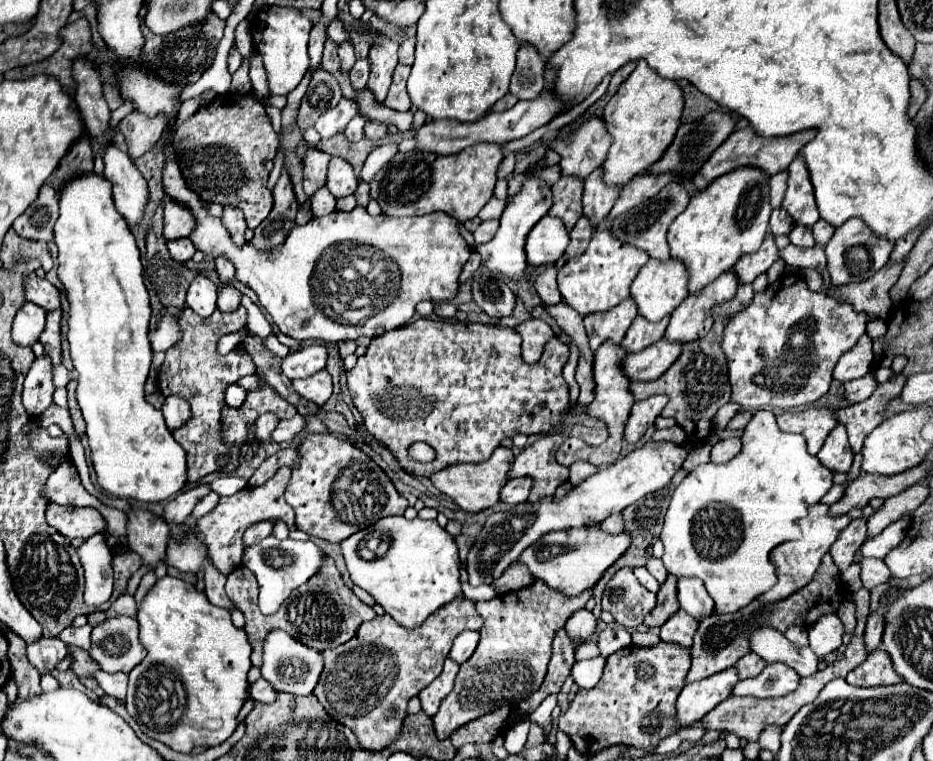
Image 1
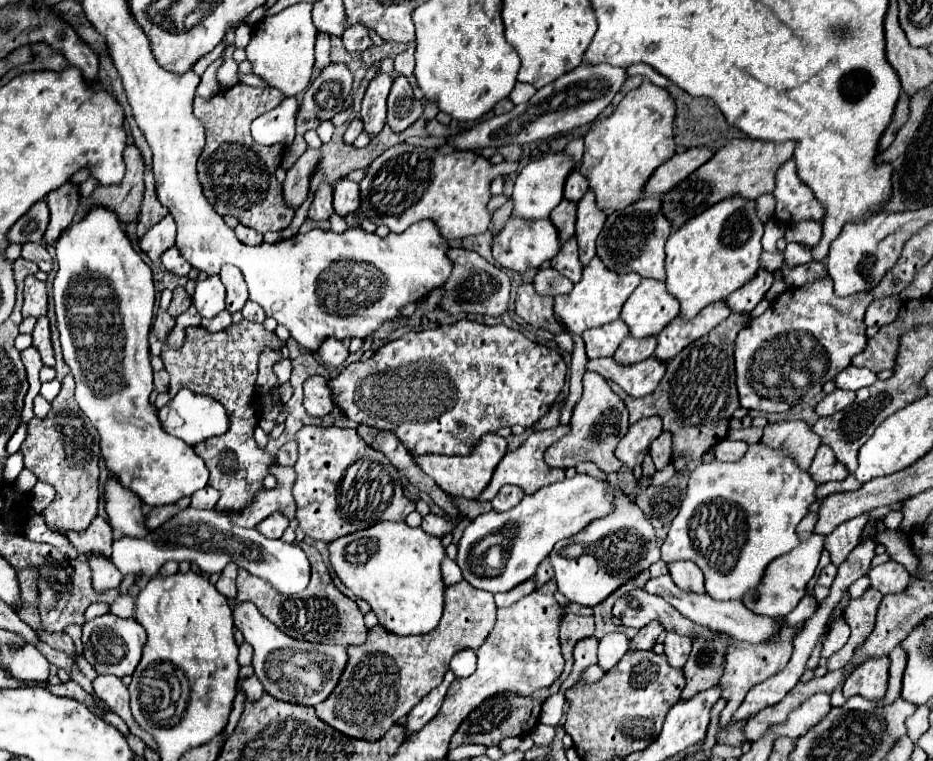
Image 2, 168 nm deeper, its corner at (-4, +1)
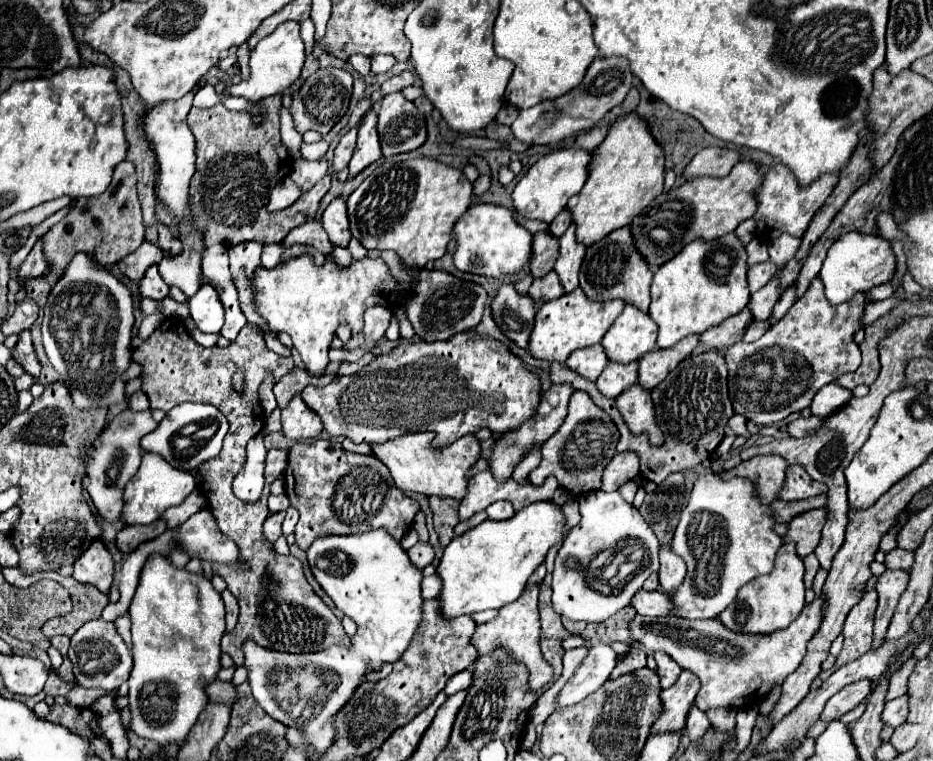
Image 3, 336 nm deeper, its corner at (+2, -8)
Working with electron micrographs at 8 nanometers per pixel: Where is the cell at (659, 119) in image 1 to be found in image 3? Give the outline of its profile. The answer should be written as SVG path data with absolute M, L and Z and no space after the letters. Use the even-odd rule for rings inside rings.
M634 113L618 119L604 143L594 149L586 185L566 205L572 215L572 223L576 225L576 241L592 245L608 233L626 227L662 191L664 153L656 143L652 143L652 135L644 131L644 123L636 123Z

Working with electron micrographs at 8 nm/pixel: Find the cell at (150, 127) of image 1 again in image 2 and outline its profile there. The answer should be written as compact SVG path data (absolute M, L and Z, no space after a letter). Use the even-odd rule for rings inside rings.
M132 144L124 150L124 162L126 162L126 176L120 186L108 186L108 188L96 188L92 198L82 200L80 208L86 212L90 206L100 204L110 210L114 210L120 218L120 222L130 222L140 214L142 194L144 194L144 158L142 150Z

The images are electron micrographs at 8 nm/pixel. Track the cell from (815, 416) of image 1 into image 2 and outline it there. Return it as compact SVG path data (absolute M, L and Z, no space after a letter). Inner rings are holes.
M804 420L766 424L762 442L768 446L786 446L788 450L794 450L794 458L798 458L802 468L810 468L814 454L820 448L820 436Z

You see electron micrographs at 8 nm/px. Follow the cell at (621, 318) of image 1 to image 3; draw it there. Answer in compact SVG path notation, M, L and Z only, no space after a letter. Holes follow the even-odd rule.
M596 345L596 347L586 347L584 351L574 351L564 365L574 373L582 375L584 379L596 381L604 371L604 367L608 365L608 359L604 357L602 347Z

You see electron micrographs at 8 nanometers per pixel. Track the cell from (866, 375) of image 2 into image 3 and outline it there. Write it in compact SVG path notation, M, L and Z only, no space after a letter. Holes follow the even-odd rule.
M828 383L814 395L810 411L816 417L828 417L828 415L832 415L832 411L836 411L844 403L848 403L850 397L852 397L852 391L844 391L844 387L836 387L834 383Z

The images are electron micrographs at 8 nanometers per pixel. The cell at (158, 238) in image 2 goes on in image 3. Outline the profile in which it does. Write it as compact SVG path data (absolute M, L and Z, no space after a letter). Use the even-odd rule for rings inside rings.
M144 241L134 253L130 253L128 257L124 257L120 263L118 263L118 269L120 273L130 279L130 281L140 281L144 277L144 271L150 267L150 265L156 265L162 261L162 253L156 245L150 245L148 241Z

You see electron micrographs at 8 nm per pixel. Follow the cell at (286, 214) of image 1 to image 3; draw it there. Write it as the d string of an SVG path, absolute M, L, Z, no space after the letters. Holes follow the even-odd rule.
M320 157L320 159L316 159L316 161L296 159L296 161L292 161L290 177L292 177L292 181L294 181L302 191L308 191L308 189L312 189L326 173L328 173L328 161L326 161L326 157Z

